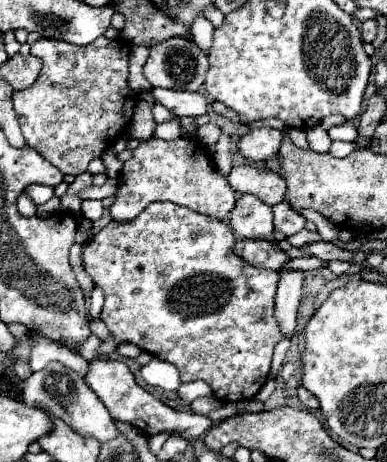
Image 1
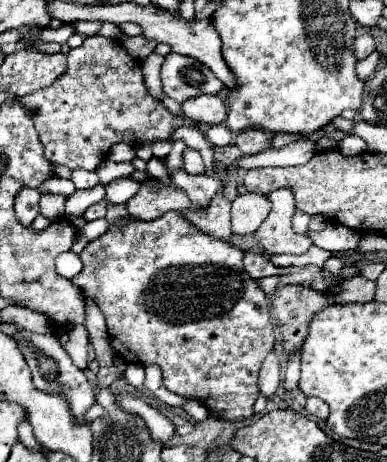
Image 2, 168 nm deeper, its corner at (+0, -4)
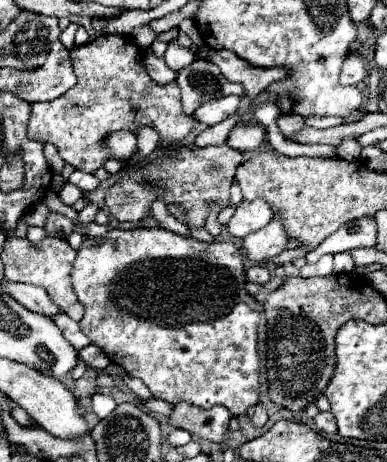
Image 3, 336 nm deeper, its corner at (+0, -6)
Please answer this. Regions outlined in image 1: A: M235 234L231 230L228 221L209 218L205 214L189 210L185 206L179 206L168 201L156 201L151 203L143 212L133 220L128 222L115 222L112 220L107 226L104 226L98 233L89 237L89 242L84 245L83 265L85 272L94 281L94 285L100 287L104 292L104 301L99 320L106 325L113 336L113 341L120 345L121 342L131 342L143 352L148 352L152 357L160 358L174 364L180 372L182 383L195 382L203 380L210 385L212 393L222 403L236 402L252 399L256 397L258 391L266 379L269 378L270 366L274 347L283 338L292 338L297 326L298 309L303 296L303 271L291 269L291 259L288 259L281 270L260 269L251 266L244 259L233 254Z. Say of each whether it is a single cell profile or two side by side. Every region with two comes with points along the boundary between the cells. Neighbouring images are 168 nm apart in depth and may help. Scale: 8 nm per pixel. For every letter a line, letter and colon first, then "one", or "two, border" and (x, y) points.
A: two, border (279, 271), (278, 286), (274, 299), (274, 317), (285, 336)

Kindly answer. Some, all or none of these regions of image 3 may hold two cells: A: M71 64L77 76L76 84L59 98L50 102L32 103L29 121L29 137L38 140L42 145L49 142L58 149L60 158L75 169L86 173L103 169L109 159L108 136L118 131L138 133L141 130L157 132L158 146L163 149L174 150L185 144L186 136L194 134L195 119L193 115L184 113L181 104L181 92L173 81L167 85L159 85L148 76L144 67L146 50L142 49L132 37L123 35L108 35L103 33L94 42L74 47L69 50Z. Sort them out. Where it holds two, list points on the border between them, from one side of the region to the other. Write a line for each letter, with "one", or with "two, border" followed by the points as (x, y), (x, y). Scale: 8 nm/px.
A: one

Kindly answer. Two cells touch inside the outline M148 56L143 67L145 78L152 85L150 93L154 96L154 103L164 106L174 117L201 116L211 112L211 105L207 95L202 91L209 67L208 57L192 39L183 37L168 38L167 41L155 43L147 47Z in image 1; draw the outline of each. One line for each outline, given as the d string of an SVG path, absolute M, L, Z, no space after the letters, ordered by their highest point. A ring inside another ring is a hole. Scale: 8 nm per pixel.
M183 37L168 38L167 41L155 43L147 47L148 56L143 67L143 74L152 87L199 92L203 90L206 73L209 67L208 57L192 39Z
M152 87L149 91L154 96L154 103L167 108L174 117L197 117L211 112L208 109L211 102L203 91L185 92L158 87Z

